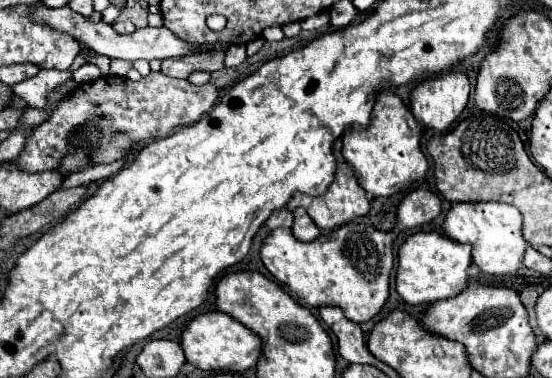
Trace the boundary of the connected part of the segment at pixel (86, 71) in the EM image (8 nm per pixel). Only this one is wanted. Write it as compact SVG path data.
M84 64L80 66L74 74L76 84L86 84L86 82L94 82L96 78L100 78L100 68L96 64Z

